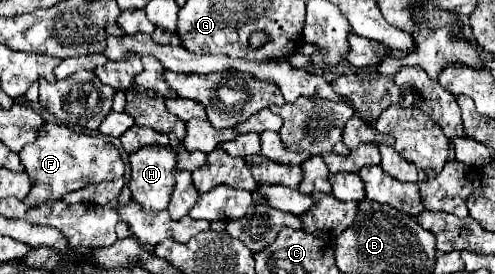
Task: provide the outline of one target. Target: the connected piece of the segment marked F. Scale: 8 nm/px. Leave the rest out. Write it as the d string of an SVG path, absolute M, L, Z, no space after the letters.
M45 124L33 144L27 144L21 152L21 164L31 178L31 192L23 200L25 206L39 206L49 200L61 200L65 194L99 184L105 180L121 178L125 172L119 150L105 136L89 136L69 130L61 124Z

